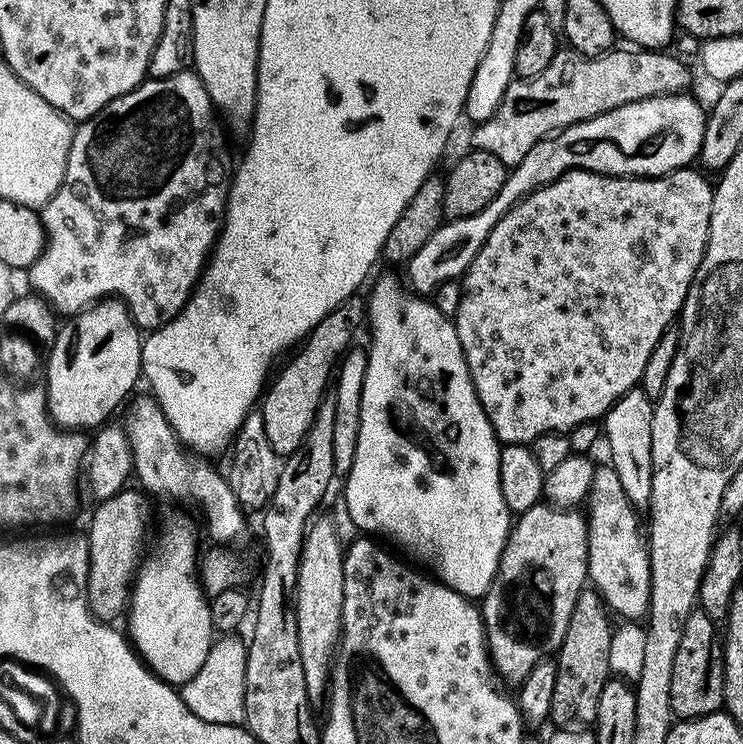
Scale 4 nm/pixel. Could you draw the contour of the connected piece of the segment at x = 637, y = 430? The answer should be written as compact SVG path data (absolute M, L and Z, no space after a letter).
M635 388L611 407L602 422L604 438L605 441L608 440L610 448L611 466L618 470L618 479L622 482L622 490L626 490L626 498L630 498L630 502L638 510L647 509L652 502L653 410L653 401L639 388Z

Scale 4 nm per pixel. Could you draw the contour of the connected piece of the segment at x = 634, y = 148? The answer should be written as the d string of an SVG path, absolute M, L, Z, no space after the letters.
M677 94L630 102L606 114L559 129L538 142L522 162L511 165L506 182L502 182L502 190L498 190L494 199L482 206L478 214L458 220L445 219L440 228L430 234L426 246L422 246L422 250L407 262L407 287L416 294L432 294L448 281L459 281L470 262L474 262L478 250L482 250L486 238L490 238L490 230L498 226L502 217L522 197L554 182L569 170L643 178L664 176L667 172L689 167L699 157L705 119L705 109L692 94Z

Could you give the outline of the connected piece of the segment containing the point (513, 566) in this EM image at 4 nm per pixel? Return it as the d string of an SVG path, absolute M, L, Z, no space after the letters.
M541 502L515 517L498 570L479 605L488 635L488 655L502 680L504 675L506 683L518 686L536 664L559 650L562 638L566 638L566 626L570 626L570 614L574 614L574 602L578 602L578 594L584 591L587 580L588 522L583 511Z

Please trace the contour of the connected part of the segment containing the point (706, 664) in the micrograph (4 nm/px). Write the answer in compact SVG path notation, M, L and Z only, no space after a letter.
M699 606L692 609L682 626L682 638L674 653L674 672L670 674L670 706L673 717L693 720L724 707L724 650L718 643L718 624Z

